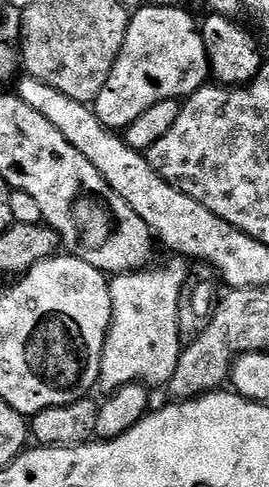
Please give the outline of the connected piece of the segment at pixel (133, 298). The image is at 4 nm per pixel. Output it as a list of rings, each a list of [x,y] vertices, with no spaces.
[[[172,255],[165,265],[153,264],[151,267],[138,269],[136,272],[122,273],[113,276],[110,281],[110,299],[113,300],[113,317],[105,335],[104,348],[100,351],[99,388],[111,395],[127,385],[167,386],[174,375],[174,367],[178,367],[178,359],[182,352],[178,335],[178,303],[182,295],[184,280],[189,277],[189,270],[184,270],[185,258]]]

